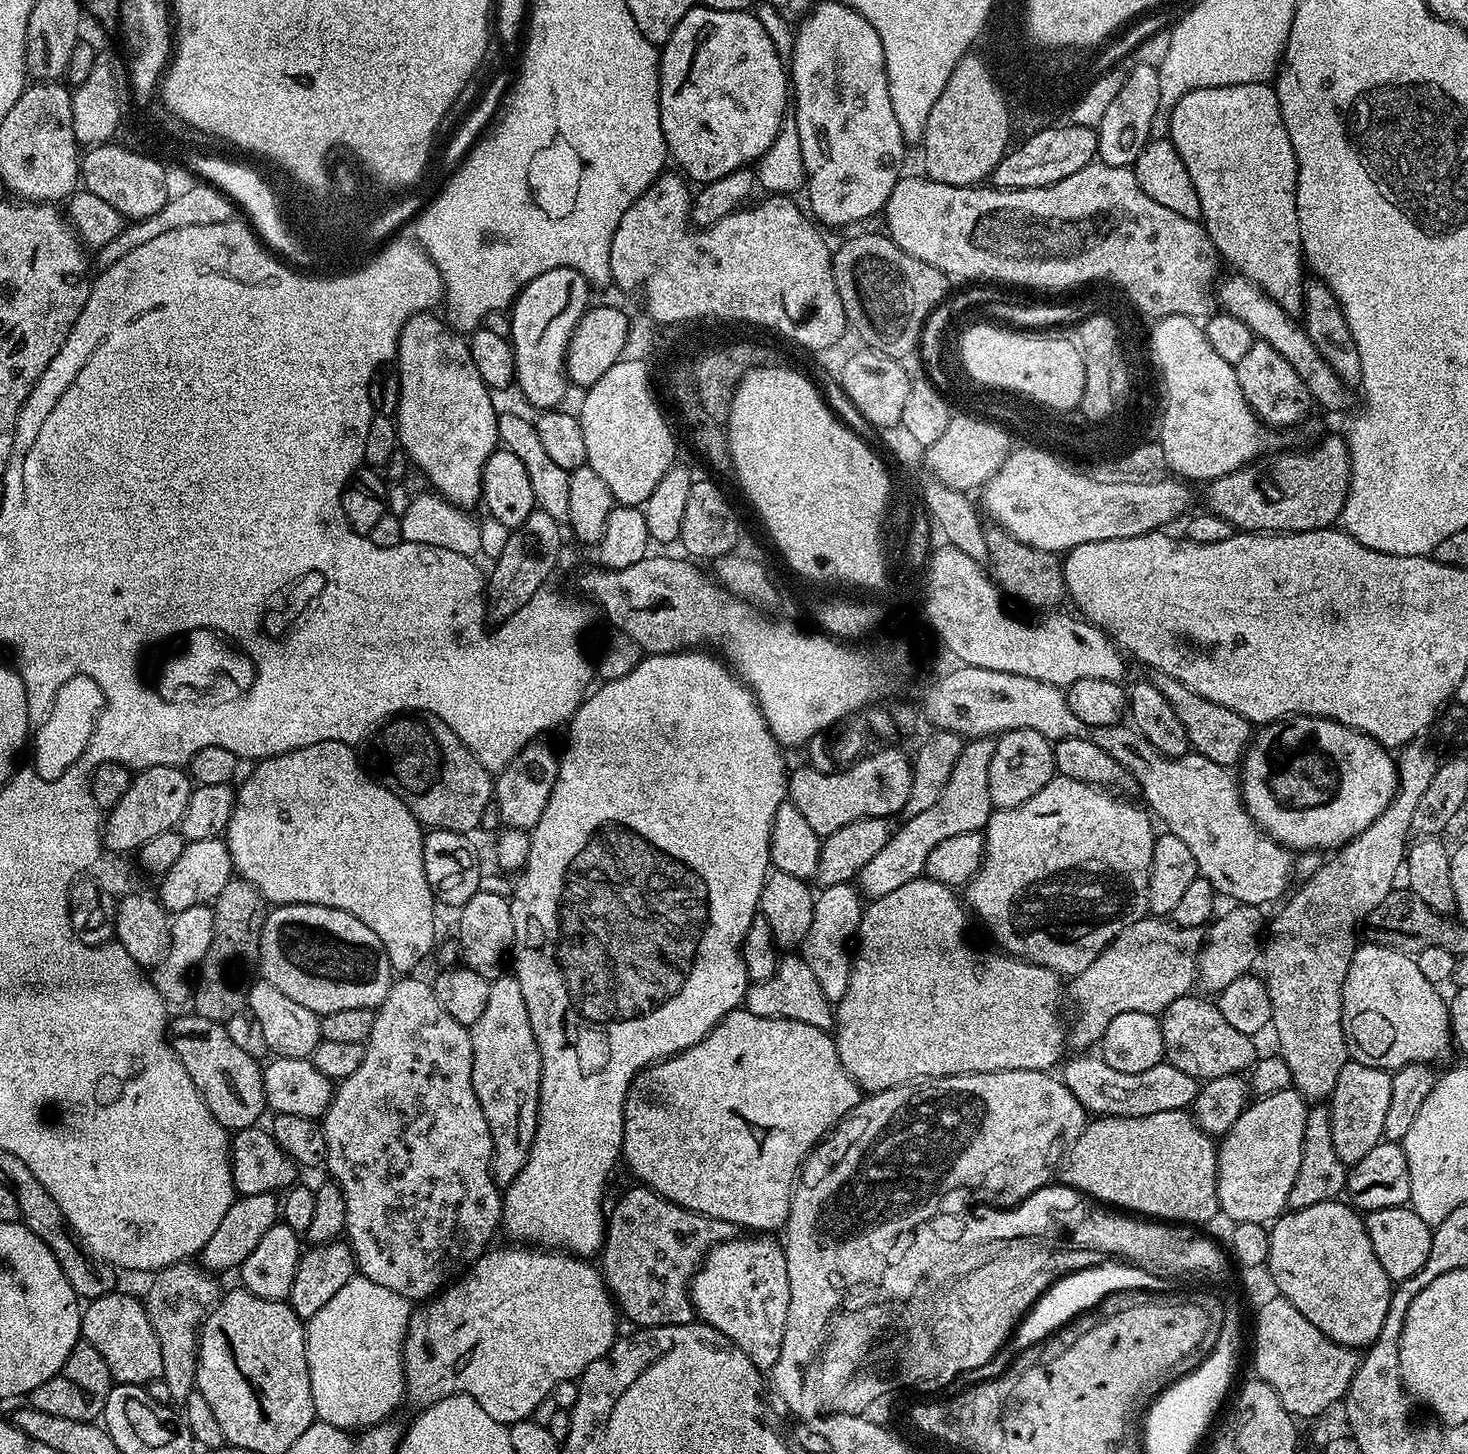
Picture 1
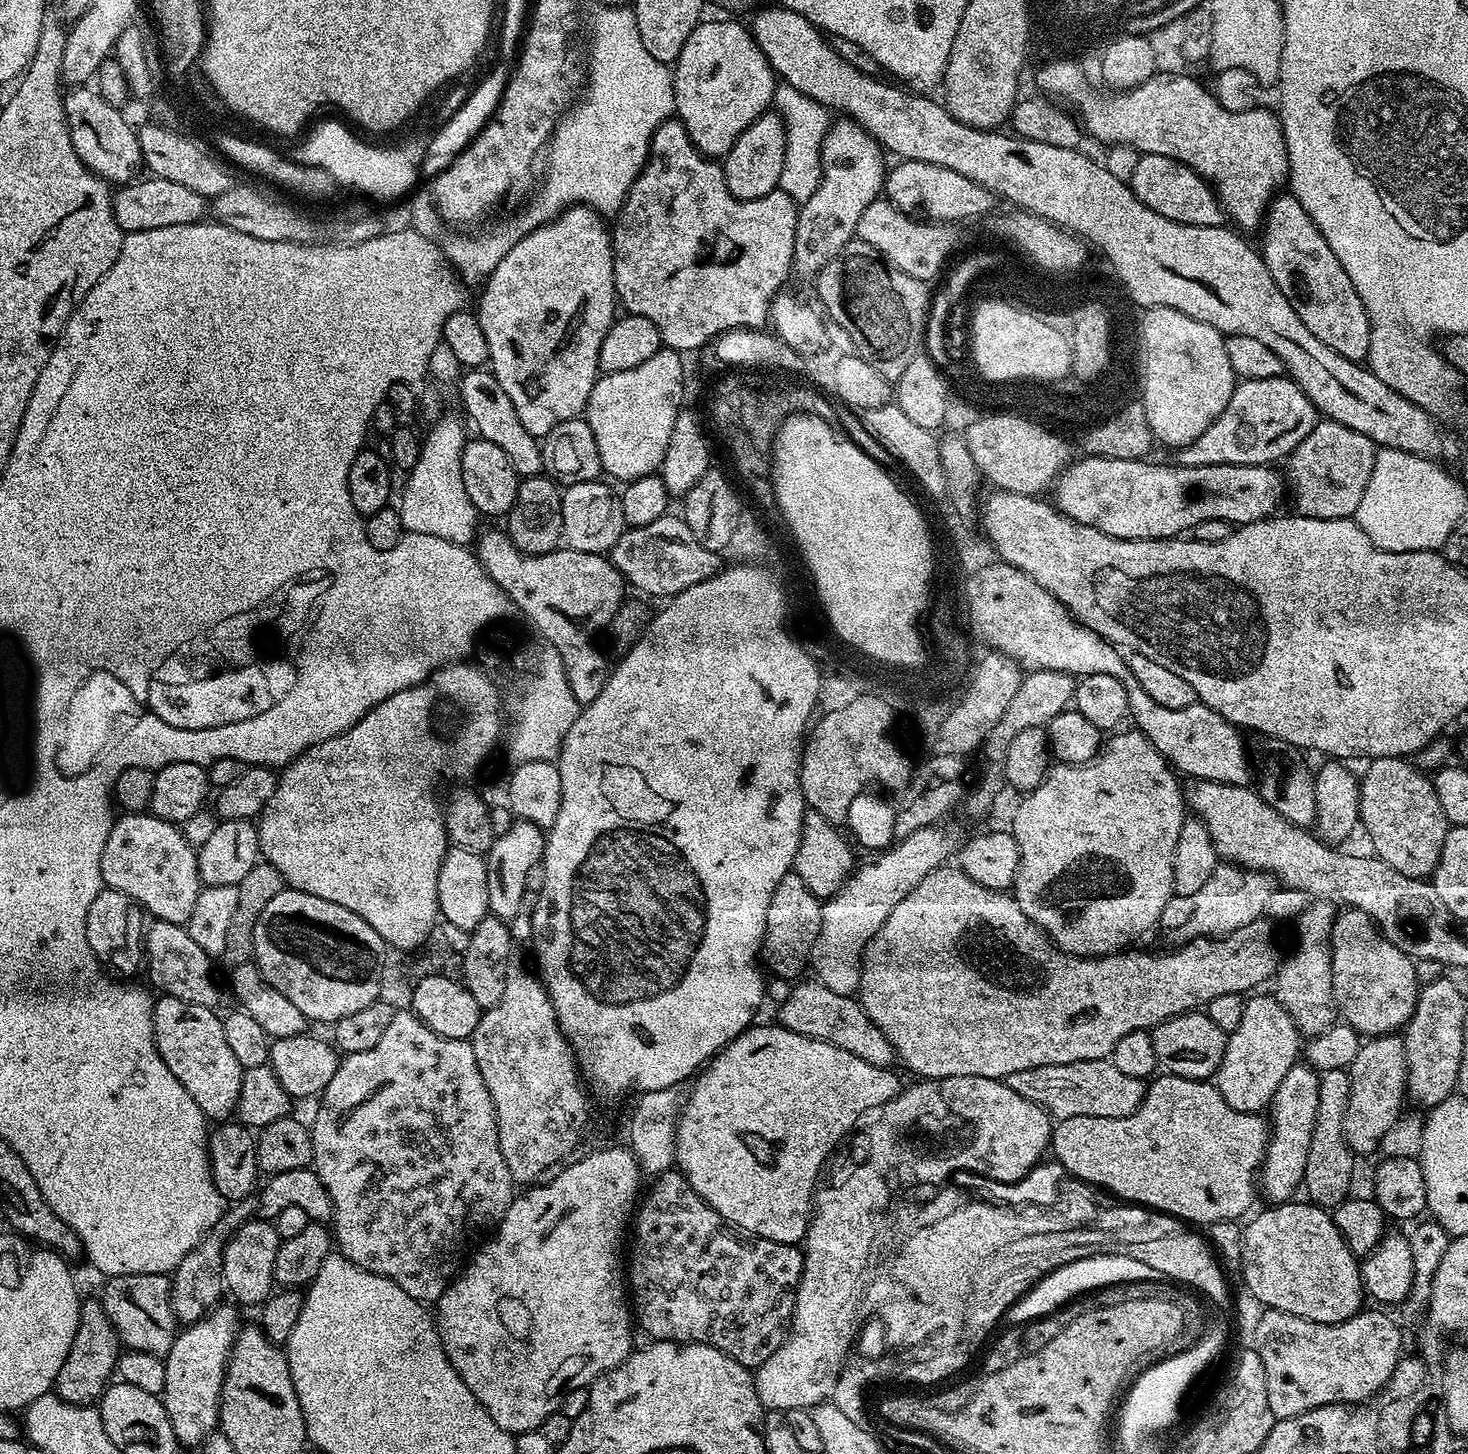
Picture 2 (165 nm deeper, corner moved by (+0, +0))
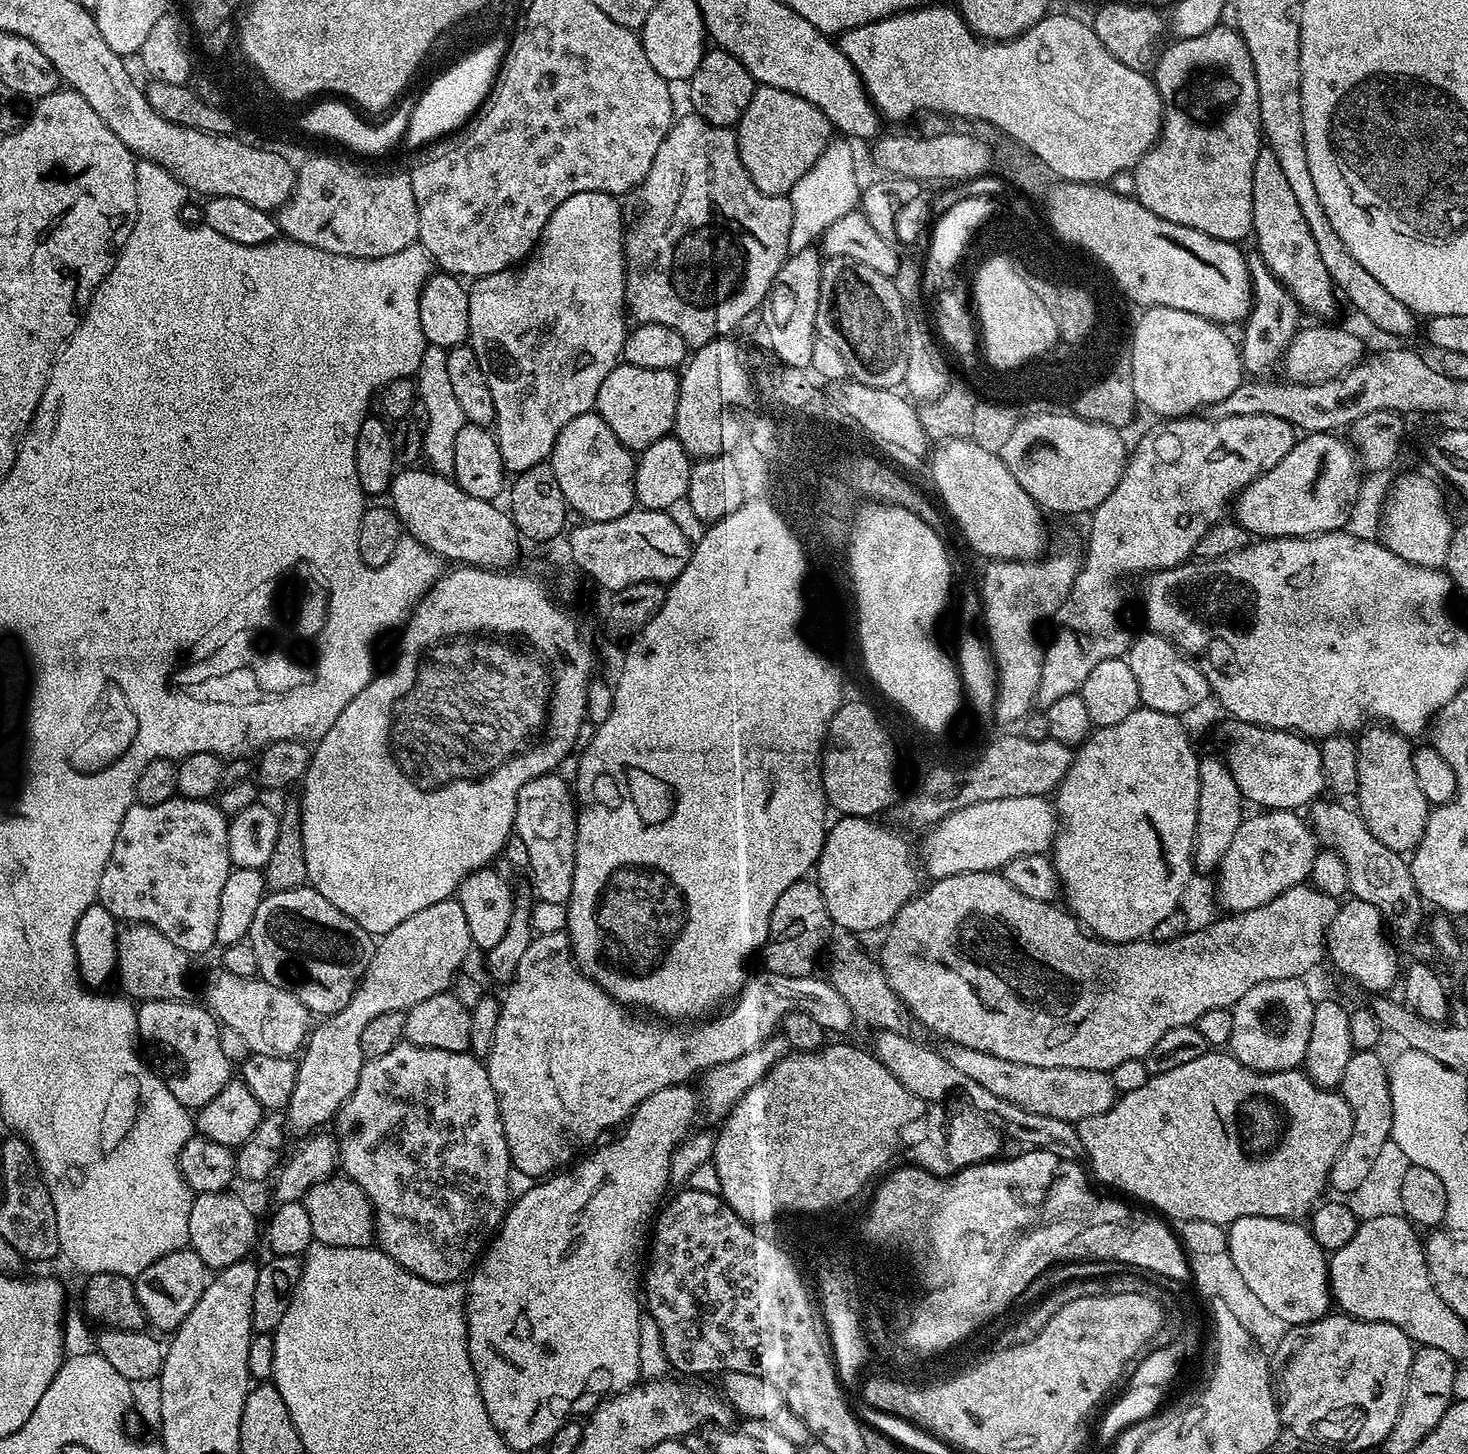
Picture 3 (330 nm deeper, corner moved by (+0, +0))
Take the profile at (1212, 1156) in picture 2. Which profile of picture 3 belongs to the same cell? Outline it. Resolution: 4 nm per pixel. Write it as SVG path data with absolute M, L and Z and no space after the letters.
M1210 1050L1202 1054L1202 1058L1197 1058L1195 1062L1186 1062L1183 1066L1177 1066L1175 1070L1166 1070L1157 1076L1149 1075L1146 1086L1123 1093L1117 1099L1116 1104L1110 1106L1110 1110L1106 1110L1106 1114L1094 1114L1094 1118L1082 1118L1075 1121L1075 1126L1078 1130L1078 1138L1084 1147L1083 1155L1088 1156L1089 1165L1087 1164L1087 1167L1090 1172L1090 1167L1092 1167L1091 1175L1093 1177L1096 1175L1102 1183L1109 1184L1110 1187L1117 1188L1120 1192L1125 1192L1125 1194L1120 1193L1125 1197L1133 1196L1133 1198L1128 1197L1133 1201L1141 1200L1141 1202L1136 1202L1155 1210L1169 1221L1179 1222L1190 1218L1203 1218L1205 1222L1218 1222L1227 1226L1238 1218L1250 1218L1251 1216L1295 1221L1307 1217L1321 1197L1325 1195L1323 1192L1324 1188L1326 1192L1329 1187L1330 1170L1342 1146L1346 1146L1350 1138L1352 1108L1339 1091L1318 1087L1303 1070L1291 1068L1285 1072L1255 1072L1242 1066L1242 1062L1238 1062L1238 1058L1234 1058L1231 1051Z

